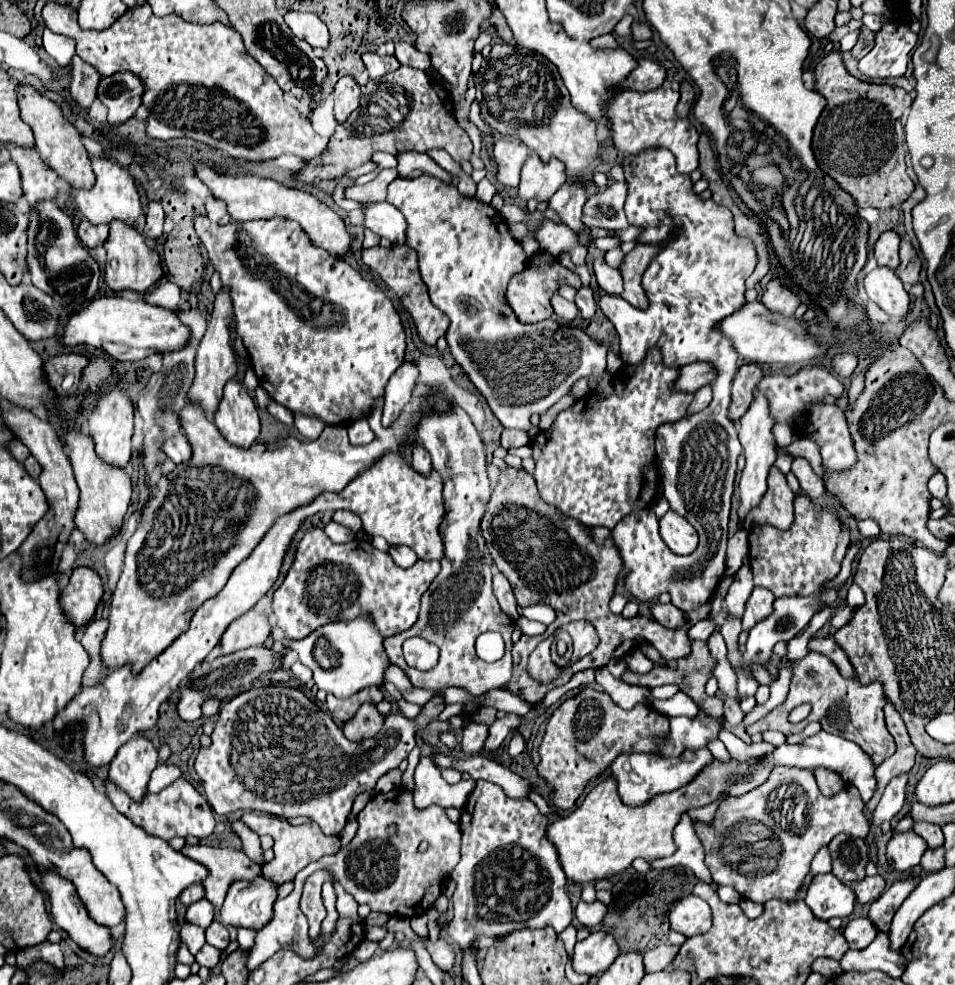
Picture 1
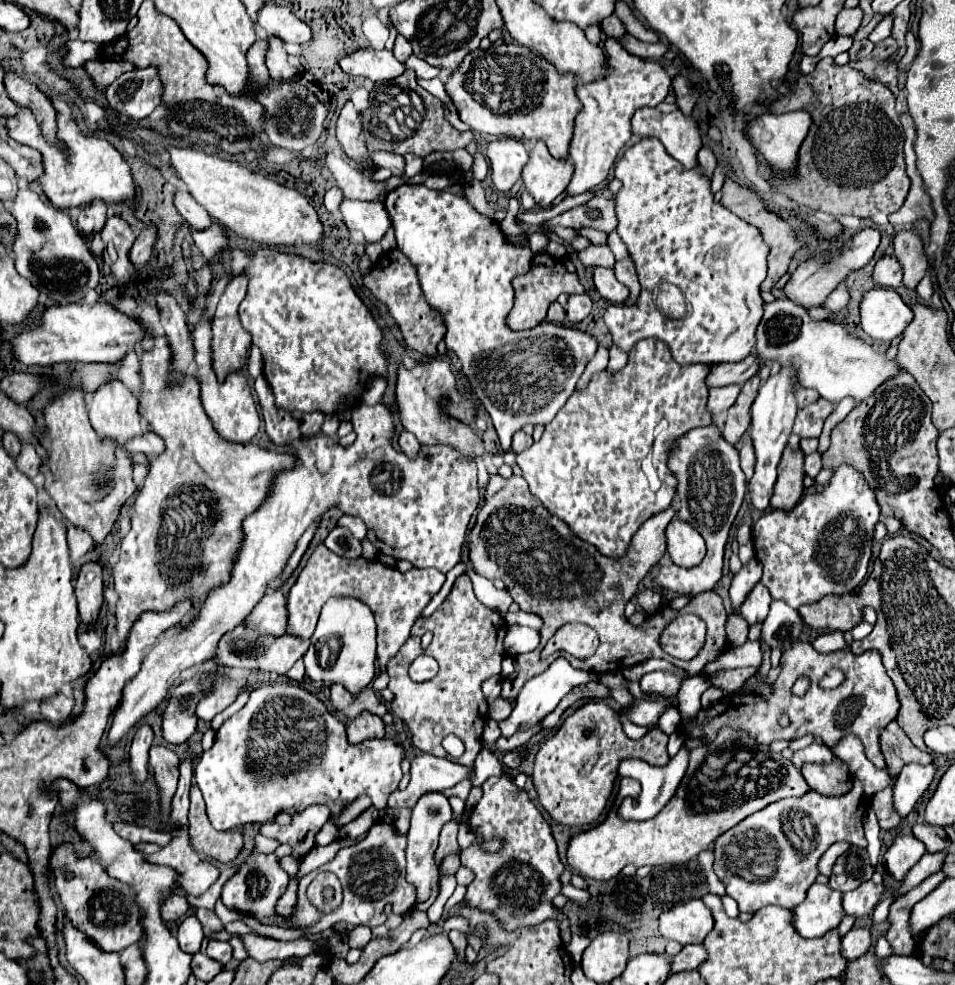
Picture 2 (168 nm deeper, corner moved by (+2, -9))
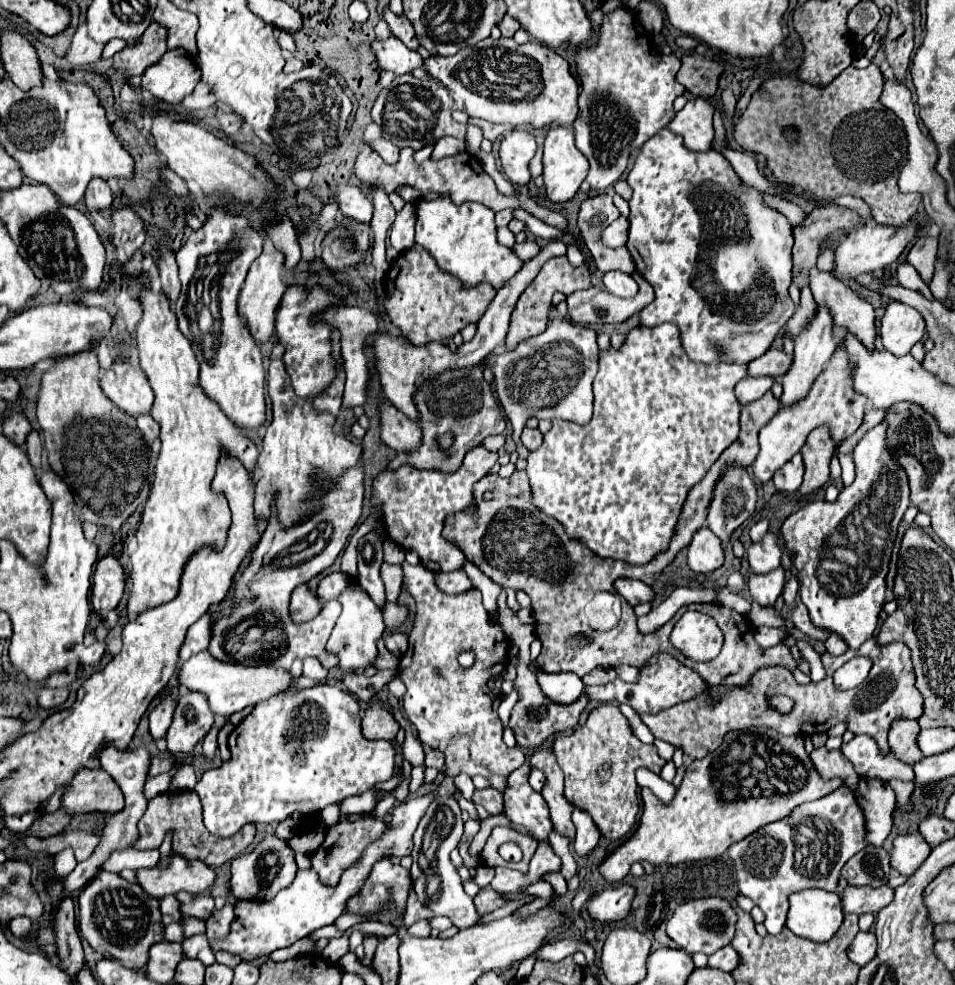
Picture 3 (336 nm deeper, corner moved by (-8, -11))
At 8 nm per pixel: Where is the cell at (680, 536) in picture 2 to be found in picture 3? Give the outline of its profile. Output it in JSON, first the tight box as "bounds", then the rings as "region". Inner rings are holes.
{"bounds":[687,528,725,574],"region":[[[701,528],[693,536],[687,556],[689,556],[689,568],[697,574],[709,574],[721,568],[725,562],[723,544],[709,528]]]}

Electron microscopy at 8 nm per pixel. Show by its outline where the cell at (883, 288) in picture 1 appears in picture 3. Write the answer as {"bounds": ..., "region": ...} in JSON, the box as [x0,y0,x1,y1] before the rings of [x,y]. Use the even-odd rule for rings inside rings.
{"bounds":[881,302,925,356],"region":[[[889,302],[883,320],[881,320],[881,342],[887,352],[893,352],[895,356],[909,354],[915,342],[919,342],[925,334],[925,320],[923,316],[903,304],[903,302]]]}

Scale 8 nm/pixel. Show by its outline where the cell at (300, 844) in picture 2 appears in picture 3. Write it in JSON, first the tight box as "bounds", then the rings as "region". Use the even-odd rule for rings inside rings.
{"bounds":[341,790,379,814],"region":[[[371,790],[371,792],[365,792],[365,794],[359,794],[359,796],[351,796],[351,798],[345,798],[343,804],[341,804],[341,812],[345,814],[361,814],[361,812],[371,812],[375,810],[375,806],[379,804],[379,796]]]}

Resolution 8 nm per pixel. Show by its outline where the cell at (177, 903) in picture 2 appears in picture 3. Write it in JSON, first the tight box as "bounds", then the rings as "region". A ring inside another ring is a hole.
{"bounds":[159,896,181,926],"region":[[[165,896],[159,900],[159,910],[161,910],[161,922],[167,926],[171,922],[181,920],[181,912],[179,912],[179,902],[175,896]]]}

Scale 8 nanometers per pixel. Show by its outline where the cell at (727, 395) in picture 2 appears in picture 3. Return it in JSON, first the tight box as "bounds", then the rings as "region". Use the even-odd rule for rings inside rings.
{"bounds":[735,376,777,404],"region":[[[747,376],[735,386],[735,392],[741,404],[749,404],[753,400],[759,400],[767,390],[771,390],[775,382],[777,378],[773,376]]]}

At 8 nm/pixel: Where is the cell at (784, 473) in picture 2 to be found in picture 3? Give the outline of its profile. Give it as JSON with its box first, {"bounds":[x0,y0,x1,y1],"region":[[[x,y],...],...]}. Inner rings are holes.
{"bounds":[799,426,837,494],"region":[[[827,426],[815,428],[815,432],[809,434],[805,446],[801,448],[805,462],[805,478],[799,488],[801,494],[811,494],[829,480],[829,462],[835,454],[835,448],[837,444],[831,440]]]}

